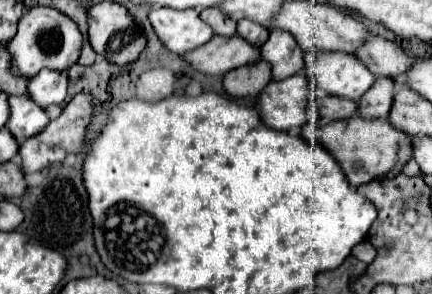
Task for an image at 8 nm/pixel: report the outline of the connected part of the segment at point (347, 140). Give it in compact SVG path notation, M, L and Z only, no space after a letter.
M353 115L351 119L331 121L327 125L305 123L303 137L327 149L341 165L349 185L353 187L379 177L397 177L411 157L411 143L407 141L405 133L399 133L395 127L391 127L387 119L363 119L359 115Z

